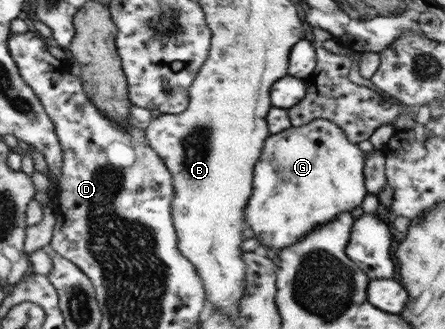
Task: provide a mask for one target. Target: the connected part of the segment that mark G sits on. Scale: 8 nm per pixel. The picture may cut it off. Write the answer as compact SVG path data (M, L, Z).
M316 119L310 124L271 134L256 161L253 190L245 207L245 226L252 229L254 239L260 240L261 250L275 256L285 247L300 242L319 225L330 223L341 213L360 206L368 194L363 175L366 157L357 144L348 141L338 125L328 120Z

